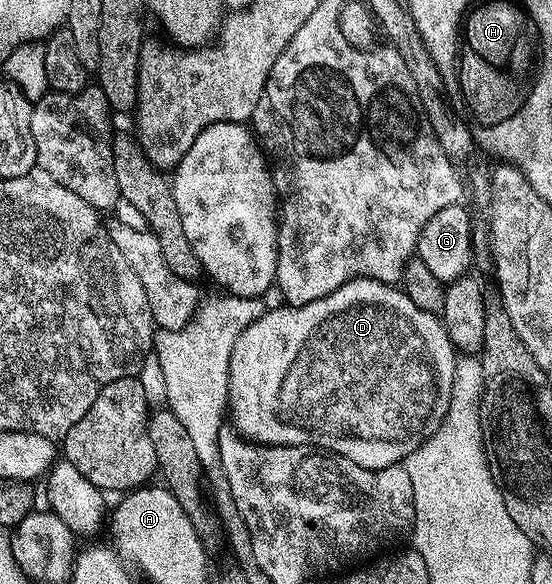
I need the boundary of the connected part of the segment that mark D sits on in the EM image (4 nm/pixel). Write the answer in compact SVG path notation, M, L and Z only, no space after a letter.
M350 279L345 285L338 287L333 293L329 293L325 297L321 297L317 301L309 301L309 305L301 305L300 307L292 307L290 305L278 305L279 307L267 309L263 315L257 317L252 324L237 337L236 344L233 345L232 357L229 361L228 367L228 395L227 404L229 408L229 423L236 431L245 439L251 440L252 443L266 445L269 447L301 447L310 445L318 447L325 451L332 451L334 455L345 457L349 461L353 461L357 465L361 465L365 469L385 469L386 467L394 467L402 464L410 457L413 452L424 443L427 439L431 438L437 428L443 424L443 418L447 416L447 410L451 408L451 394L453 393L453 381L455 380L455 360L457 352L453 344L449 341L447 331L443 328L443 320L439 315L430 315L425 313L425 309L417 309L417 305L413 305L413 301L409 301L409 297L398 286L390 283L382 283L376 279Z

